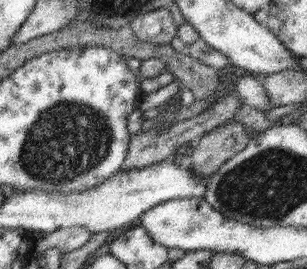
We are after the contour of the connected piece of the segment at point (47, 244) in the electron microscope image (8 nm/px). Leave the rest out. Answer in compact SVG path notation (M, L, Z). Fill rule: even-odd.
M67 227L61 228L52 232L48 232L46 236L37 238L37 253L43 253L51 247L58 247L61 253L67 253L83 247L92 233L84 227Z

